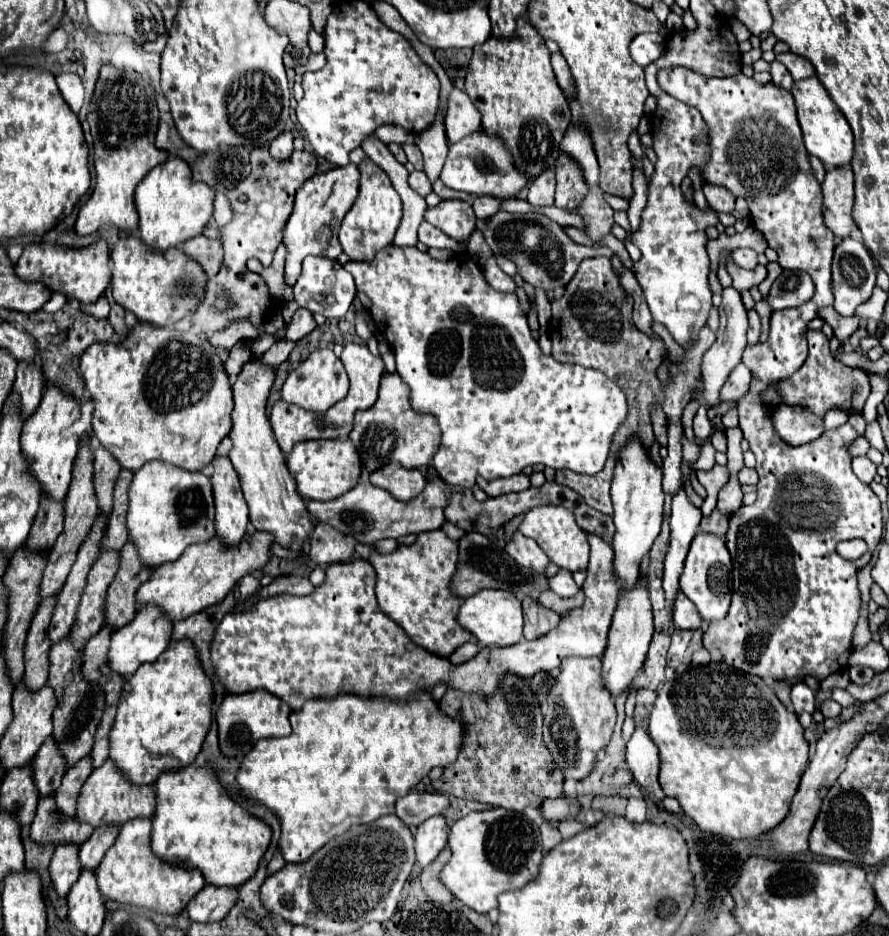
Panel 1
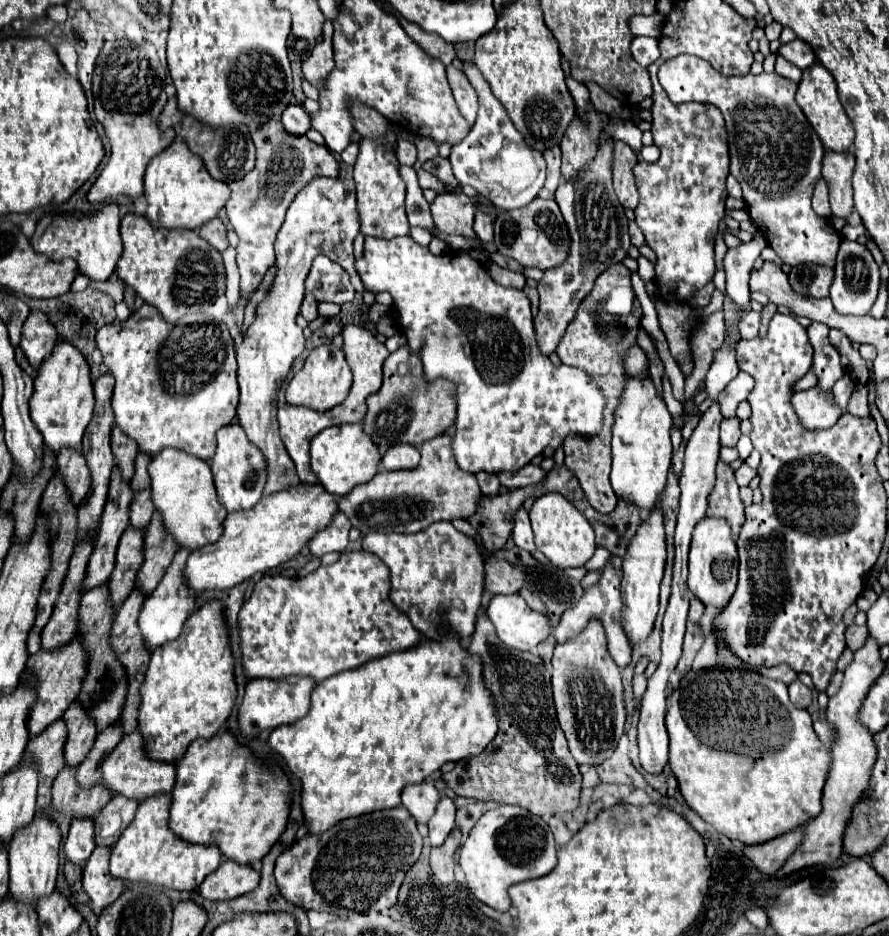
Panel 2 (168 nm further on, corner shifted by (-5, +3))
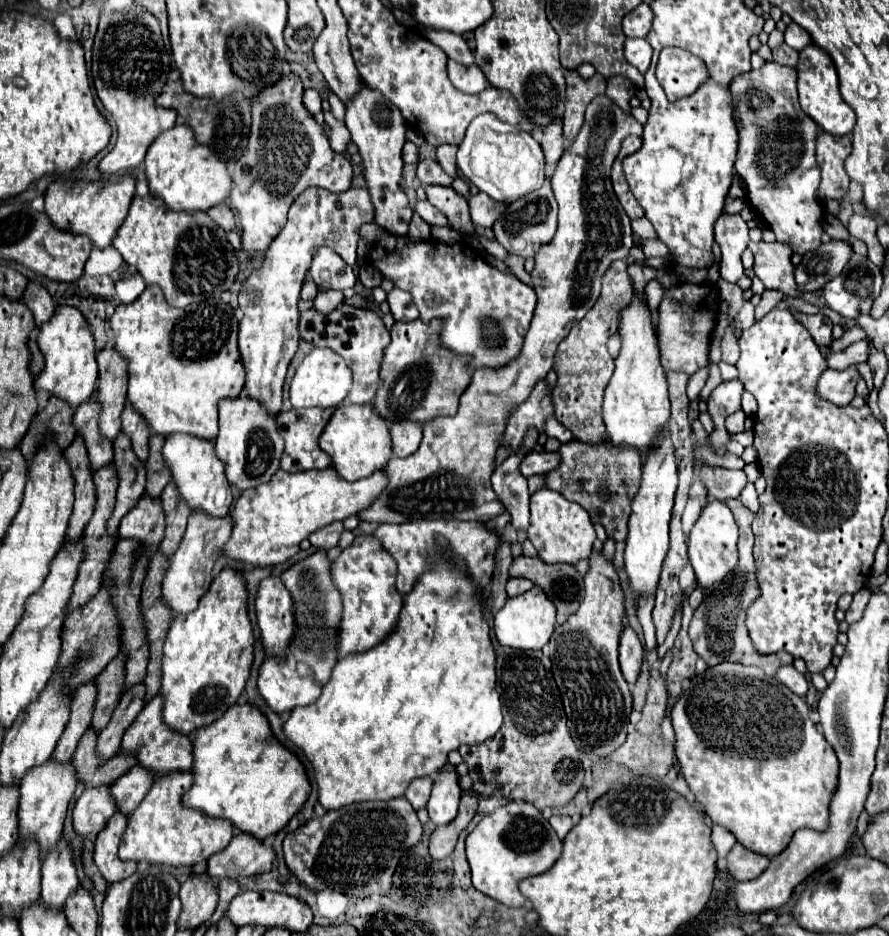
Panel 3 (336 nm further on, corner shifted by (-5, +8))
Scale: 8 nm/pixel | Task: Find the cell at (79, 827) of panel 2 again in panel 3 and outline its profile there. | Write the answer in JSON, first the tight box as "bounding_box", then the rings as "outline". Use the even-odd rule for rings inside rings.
{"bounding_box":[72,790,116,838],"outline":[[[84,790],[84,794],[76,800],[72,824],[76,834],[82,838],[100,832],[108,818],[114,816],[116,806],[112,802],[110,790]]]}

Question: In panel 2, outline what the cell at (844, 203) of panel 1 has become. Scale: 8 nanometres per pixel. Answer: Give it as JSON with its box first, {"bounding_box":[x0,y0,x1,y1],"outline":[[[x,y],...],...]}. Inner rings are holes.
{"bounding_box":[822,151,854,217],"outline":[[[826,151],[822,159],[822,177],[828,183],[832,215],[848,217],[852,213],[852,173],[854,173],[854,155],[850,151],[834,153]]]}

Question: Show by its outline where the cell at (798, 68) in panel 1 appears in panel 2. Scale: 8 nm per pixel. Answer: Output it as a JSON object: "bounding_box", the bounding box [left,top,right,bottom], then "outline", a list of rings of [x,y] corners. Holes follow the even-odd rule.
{"bounding_box":[778,39,816,69],"outline":[[[794,39],[794,41],[786,43],[786,45],[782,45],[778,53],[784,59],[788,59],[790,63],[794,63],[796,67],[800,67],[800,69],[808,69],[812,63],[816,63],[812,47],[802,39]]]}

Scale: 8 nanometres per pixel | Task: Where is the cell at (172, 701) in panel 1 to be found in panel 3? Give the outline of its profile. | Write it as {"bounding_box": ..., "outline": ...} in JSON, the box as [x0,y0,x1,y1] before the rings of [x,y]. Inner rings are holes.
{"bounding_box":[160,568,254,736],"outline":[[[224,568],[200,598],[198,608],[188,618],[170,624],[164,656],[160,696],[164,700],[164,724],[184,736],[212,724],[240,698],[254,660],[254,636],[246,614],[246,584],[232,568]]]}

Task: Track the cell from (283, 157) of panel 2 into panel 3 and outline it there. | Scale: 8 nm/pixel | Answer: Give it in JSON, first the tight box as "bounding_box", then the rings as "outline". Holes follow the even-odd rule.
{"bounding_box":[230,74,352,256],"outline":[[[288,74],[254,98],[248,150],[234,168],[230,204],[236,208],[242,226],[242,250],[248,256],[264,254],[270,242],[286,224],[286,212],[294,198],[308,186],[322,186],[332,192],[350,188],[352,164],[344,154],[336,154],[324,138],[322,126],[304,110],[300,102],[302,82]]]}

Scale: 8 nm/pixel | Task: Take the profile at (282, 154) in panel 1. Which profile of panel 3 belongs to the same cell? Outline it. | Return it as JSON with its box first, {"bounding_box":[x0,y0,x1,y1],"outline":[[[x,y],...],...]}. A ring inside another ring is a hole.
{"bounding_box":[302,88,322,116],"outline":[[[306,88],[304,90],[304,94],[302,94],[302,104],[306,106],[306,110],[312,114],[312,116],[316,116],[320,110],[322,110],[322,98],[320,98],[320,94],[316,92],[316,90],[312,90],[312,88]]]}

